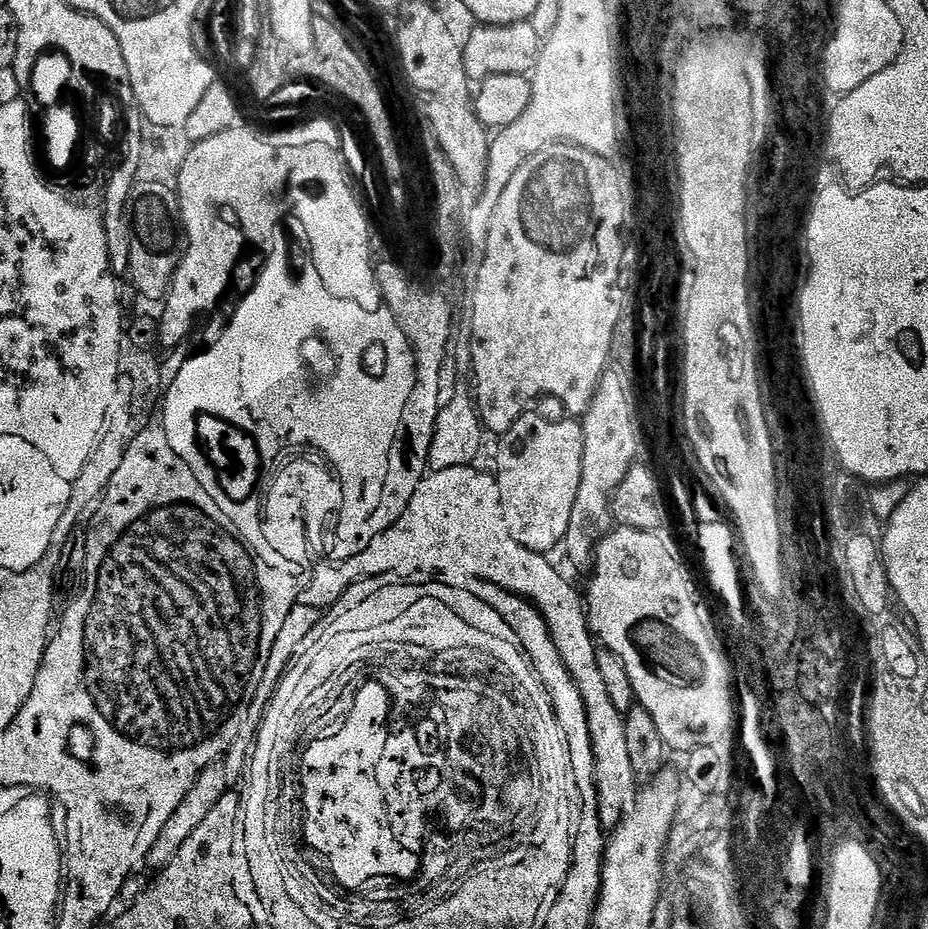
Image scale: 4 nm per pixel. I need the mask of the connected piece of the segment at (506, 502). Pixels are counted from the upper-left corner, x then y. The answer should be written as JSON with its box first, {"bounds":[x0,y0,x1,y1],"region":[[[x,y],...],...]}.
{"bounds":[494,410,584,553],"region":[[[529,410],[512,424],[509,432],[503,433],[500,449],[496,452],[494,475],[502,494],[502,506],[506,514],[506,526],[514,534],[514,542],[526,546],[526,550],[551,553],[551,548],[560,548],[566,530],[570,526],[570,510],[574,510],[574,498],[578,498],[578,486],[582,482],[582,454],[584,453],[584,429],[576,418],[547,420],[536,410]]]}

